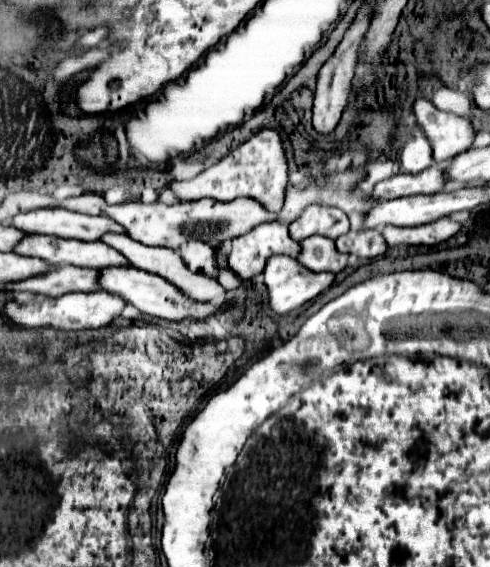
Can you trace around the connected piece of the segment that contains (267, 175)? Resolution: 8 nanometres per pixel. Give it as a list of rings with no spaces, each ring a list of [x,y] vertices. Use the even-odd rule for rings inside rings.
[[[260,130],[248,142],[234,148],[228,156],[224,156],[214,166],[206,168],[192,180],[184,182],[170,182],[170,190],[180,200],[200,200],[200,198],[214,198],[218,202],[228,202],[238,196],[248,196],[260,200],[260,204],[268,212],[278,212],[284,202],[284,190],[288,182],[288,162],[282,138],[276,130]]]

